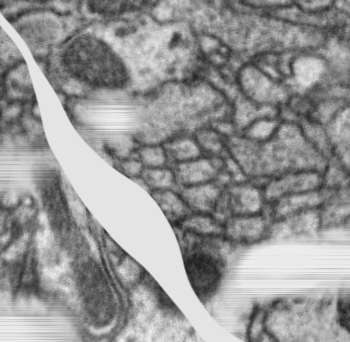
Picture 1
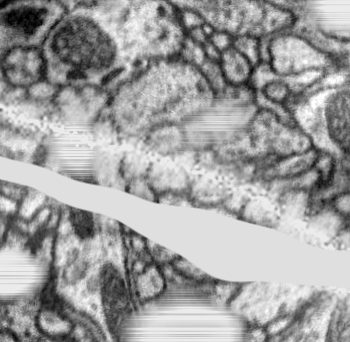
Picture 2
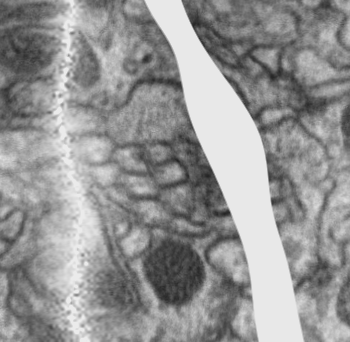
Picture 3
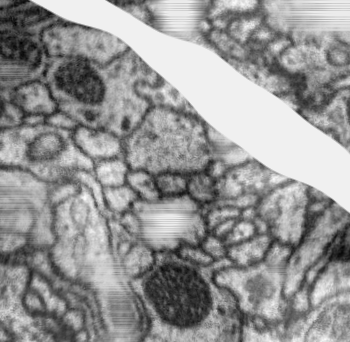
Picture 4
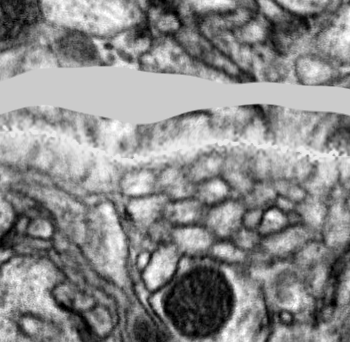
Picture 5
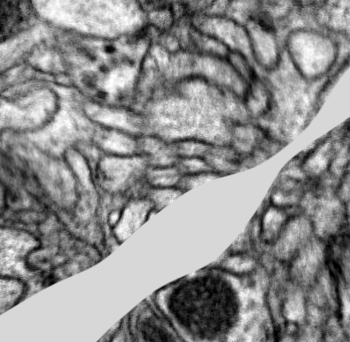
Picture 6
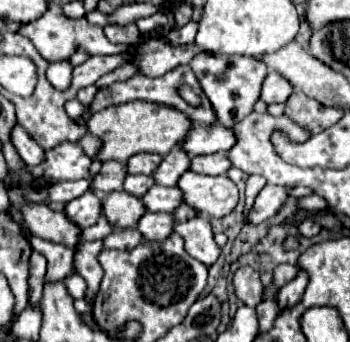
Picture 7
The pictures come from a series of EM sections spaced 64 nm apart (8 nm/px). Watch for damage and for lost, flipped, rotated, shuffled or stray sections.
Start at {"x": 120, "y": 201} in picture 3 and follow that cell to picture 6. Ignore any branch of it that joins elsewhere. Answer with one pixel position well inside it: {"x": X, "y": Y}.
{"x": 139, "y": 190}

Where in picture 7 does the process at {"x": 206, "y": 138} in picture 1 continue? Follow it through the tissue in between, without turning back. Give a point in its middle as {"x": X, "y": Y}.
{"x": 111, "y": 176}

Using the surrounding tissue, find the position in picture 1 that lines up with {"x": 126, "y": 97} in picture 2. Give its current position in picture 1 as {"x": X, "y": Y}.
{"x": 142, "y": 118}

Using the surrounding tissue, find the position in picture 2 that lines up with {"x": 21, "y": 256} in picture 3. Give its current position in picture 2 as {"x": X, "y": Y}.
{"x": 49, "y": 266}

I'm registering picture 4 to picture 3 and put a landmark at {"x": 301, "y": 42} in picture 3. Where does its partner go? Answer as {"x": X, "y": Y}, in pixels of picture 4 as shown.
{"x": 299, "y": 40}

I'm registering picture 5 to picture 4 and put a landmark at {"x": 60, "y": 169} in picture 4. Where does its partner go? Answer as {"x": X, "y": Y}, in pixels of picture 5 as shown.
{"x": 81, "y": 179}

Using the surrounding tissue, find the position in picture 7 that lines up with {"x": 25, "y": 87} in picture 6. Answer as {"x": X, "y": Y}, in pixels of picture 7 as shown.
{"x": 299, "y": 121}

